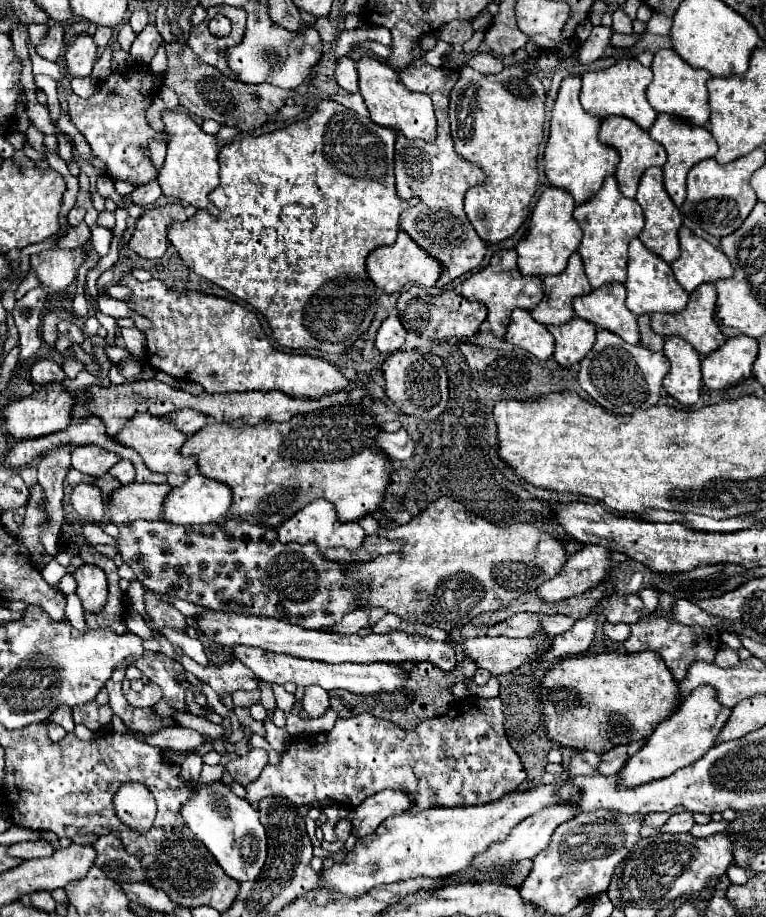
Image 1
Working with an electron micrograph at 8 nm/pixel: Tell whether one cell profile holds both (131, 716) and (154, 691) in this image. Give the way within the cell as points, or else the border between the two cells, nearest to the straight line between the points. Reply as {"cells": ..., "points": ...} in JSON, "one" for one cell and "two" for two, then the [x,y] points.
{"cells":"two","points":[[124,692],[123,695],[125,696],[125,699],[127,699],[127,701],[131,705],[134,705],[138,708],[151,708]]}

